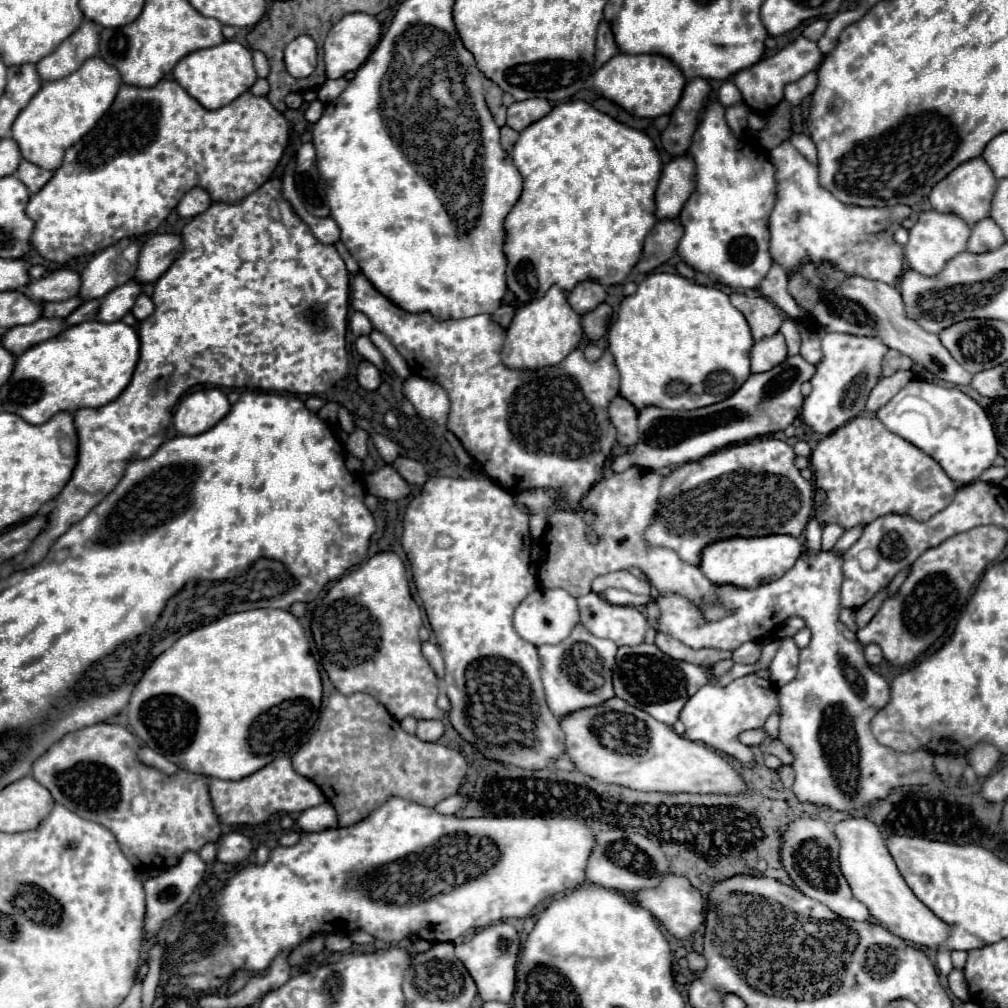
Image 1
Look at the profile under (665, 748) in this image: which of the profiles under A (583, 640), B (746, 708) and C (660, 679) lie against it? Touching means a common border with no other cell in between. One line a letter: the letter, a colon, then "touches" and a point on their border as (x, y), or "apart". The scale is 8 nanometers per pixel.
A: touches (585, 707)
B: touches (710, 747)
C: touches (643, 710)

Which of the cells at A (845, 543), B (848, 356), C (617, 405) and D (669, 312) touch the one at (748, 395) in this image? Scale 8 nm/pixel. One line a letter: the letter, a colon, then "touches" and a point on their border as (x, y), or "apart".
A: apart
B: touches (800, 406)
C: touches (636, 428)
D: touches (695, 408)

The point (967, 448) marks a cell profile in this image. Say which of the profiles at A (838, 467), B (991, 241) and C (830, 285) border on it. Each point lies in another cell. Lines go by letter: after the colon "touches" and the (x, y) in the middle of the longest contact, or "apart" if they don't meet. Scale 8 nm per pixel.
A: touches (917, 448)
B: apart
C: touches (949, 384)

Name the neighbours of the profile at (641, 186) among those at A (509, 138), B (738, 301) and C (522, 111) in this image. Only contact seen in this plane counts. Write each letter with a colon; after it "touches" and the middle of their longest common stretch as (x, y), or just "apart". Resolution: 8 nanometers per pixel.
A: touches (515, 142)
B: apart
C: touches (536, 120)

